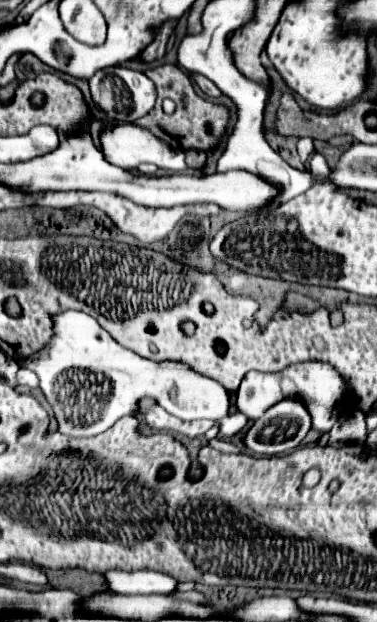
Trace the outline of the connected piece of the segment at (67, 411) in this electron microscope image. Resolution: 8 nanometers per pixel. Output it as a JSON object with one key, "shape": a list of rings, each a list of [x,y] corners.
{"shape":[[[66,310],[54,316],[52,340],[40,352],[36,352],[34,358],[26,358],[24,366],[36,372],[40,380],[40,390],[46,394],[46,400],[52,406],[54,418],[58,422],[58,432],[72,438],[98,436],[112,428],[122,416],[134,416],[138,410],[138,400],[144,396],[154,398],[162,404],[164,410],[182,420],[220,420],[228,414],[230,408],[230,396],[216,380],[210,380],[208,376],[186,368],[186,364],[156,364],[152,360],[146,360],[136,352],[120,346],[104,328],[100,328],[100,324],[92,316],[76,310]]]}

